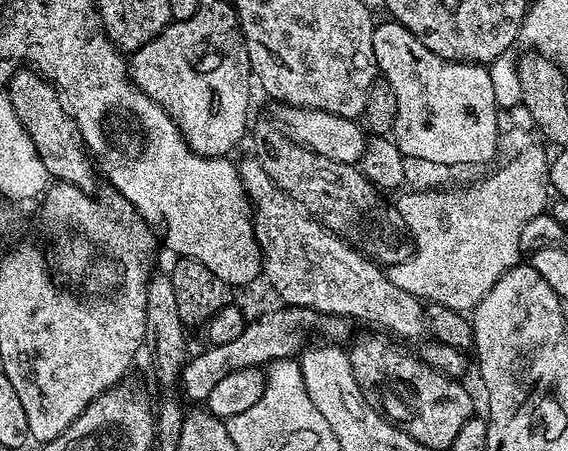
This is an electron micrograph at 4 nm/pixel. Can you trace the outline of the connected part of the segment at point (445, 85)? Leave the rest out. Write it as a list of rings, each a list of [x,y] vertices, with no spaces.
[[[393,18],[387,19],[385,24],[376,23],[373,30],[373,54],[377,58],[377,66],[381,73],[382,79],[389,82],[389,86],[393,86],[393,94],[397,94],[397,122],[393,139],[398,146],[400,153],[408,160],[424,160],[427,164],[487,164],[495,156],[495,151],[499,148],[501,135],[497,128],[497,112],[499,105],[493,98],[493,78],[491,77],[490,67],[482,64],[469,64],[462,60],[446,60],[437,54],[433,54],[433,50],[429,50],[429,46],[425,46],[420,42],[414,34],[405,26],[398,24]]]

